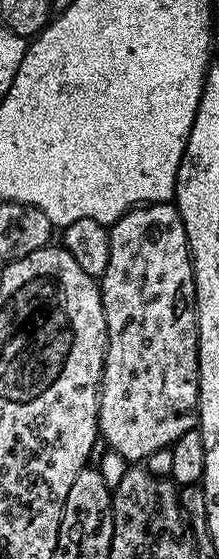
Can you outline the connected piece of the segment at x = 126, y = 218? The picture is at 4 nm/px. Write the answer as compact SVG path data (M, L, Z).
M157 201L154 205L137 205L129 213L123 213L108 231L110 239L110 263L106 263L106 271L99 277L100 294L102 295L102 311L106 315L106 355L104 370L100 380L100 402L98 403L99 436L109 450L117 452L128 463L147 462L150 455L159 449L167 449L173 445L186 431L197 428L200 416L200 372L198 371L198 323L196 322L196 284L192 270L192 252L186 239L186 227L182 223L182 215L175 204Z

